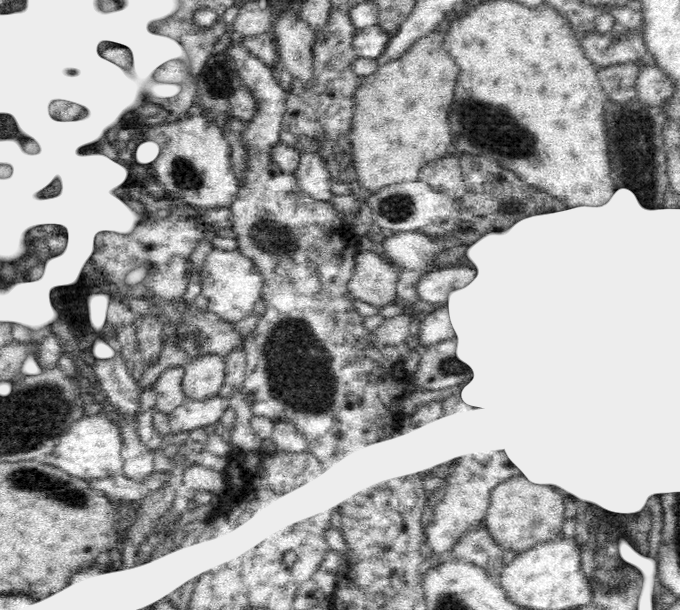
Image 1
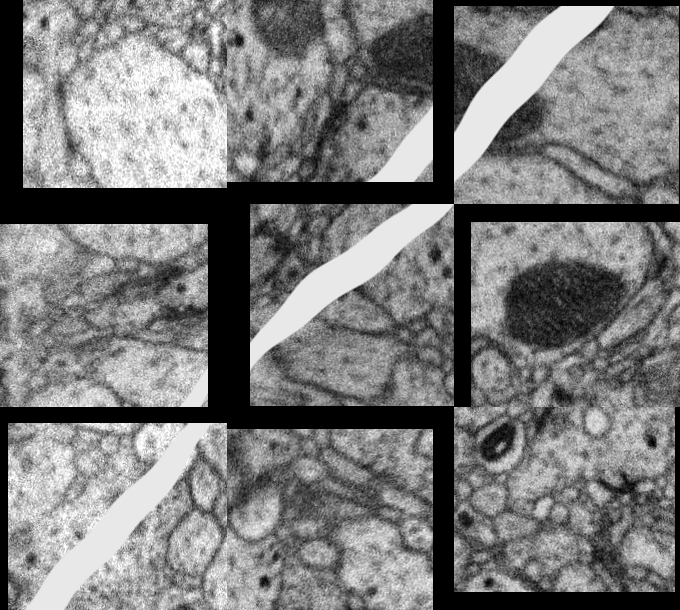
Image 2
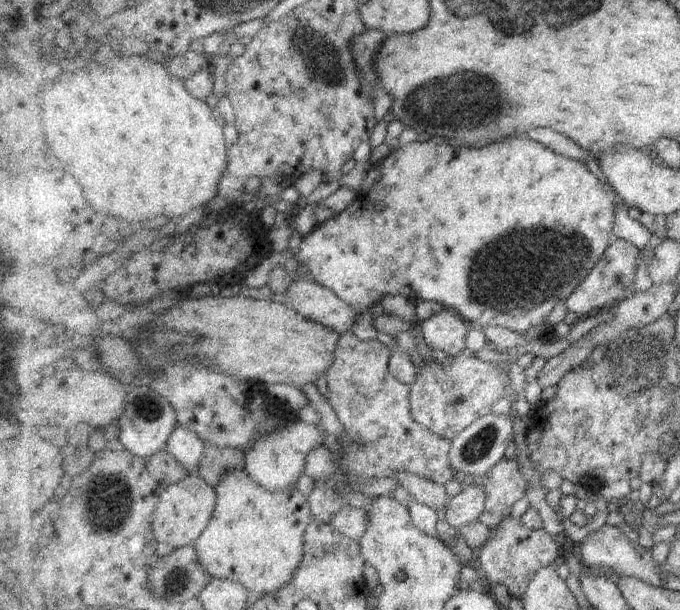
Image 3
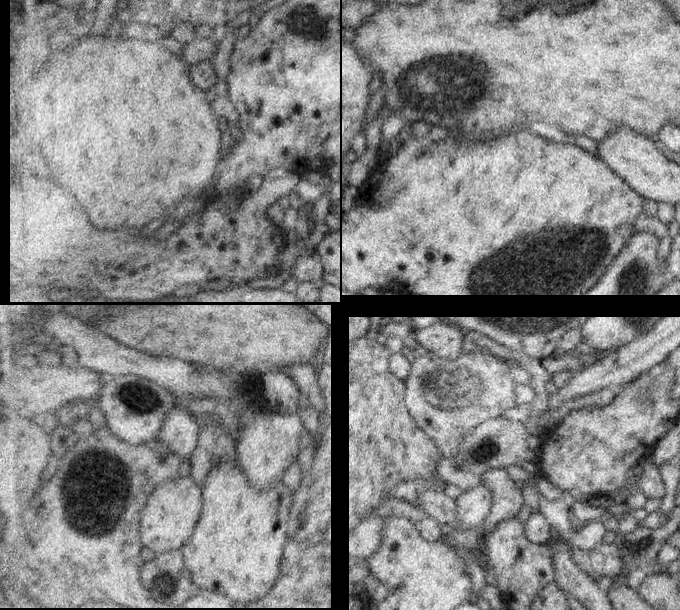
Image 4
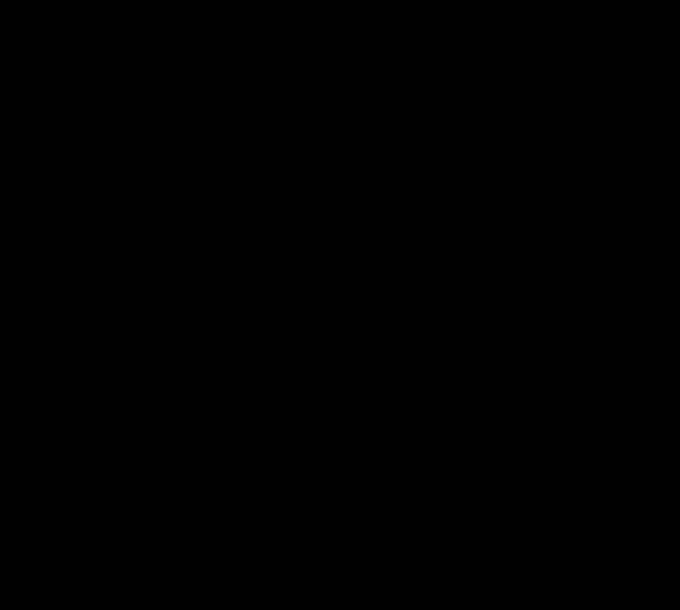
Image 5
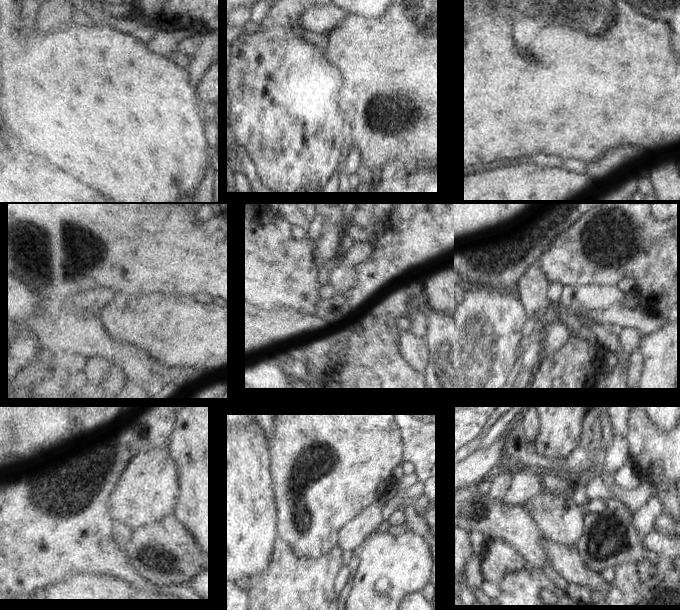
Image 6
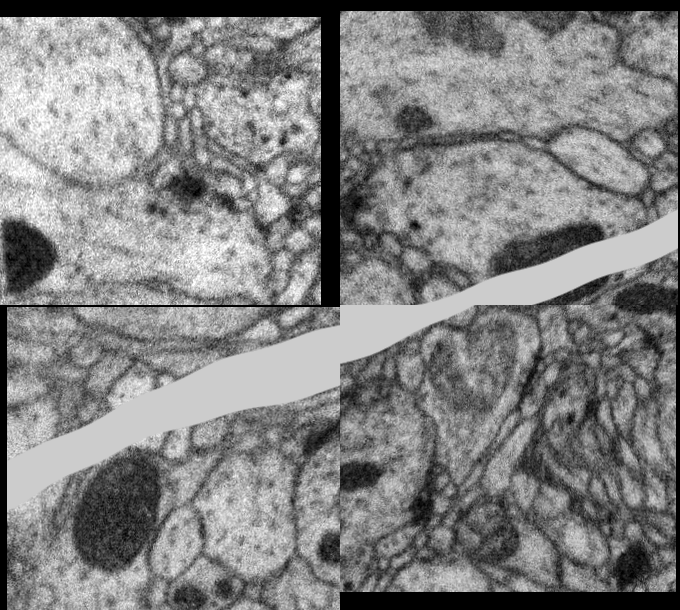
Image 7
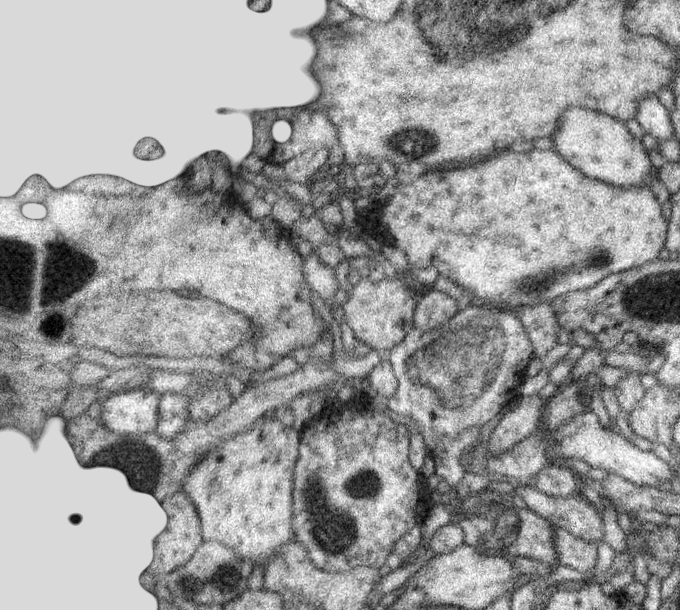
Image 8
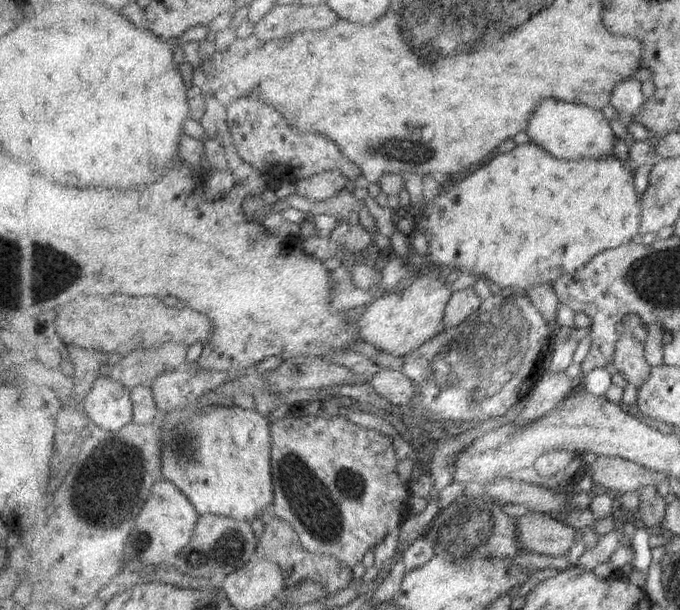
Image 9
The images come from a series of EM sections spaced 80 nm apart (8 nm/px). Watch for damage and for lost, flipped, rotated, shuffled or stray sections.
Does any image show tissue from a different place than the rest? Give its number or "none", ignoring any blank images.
1

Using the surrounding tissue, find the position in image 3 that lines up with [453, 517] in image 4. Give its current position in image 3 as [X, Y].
[450, 510]

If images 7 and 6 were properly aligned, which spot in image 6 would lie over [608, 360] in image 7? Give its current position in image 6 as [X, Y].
[598, 326]

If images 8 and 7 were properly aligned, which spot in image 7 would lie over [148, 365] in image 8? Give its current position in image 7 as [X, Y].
[138, 345]

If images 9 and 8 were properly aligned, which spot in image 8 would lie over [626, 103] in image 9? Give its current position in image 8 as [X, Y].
[643, 114]

